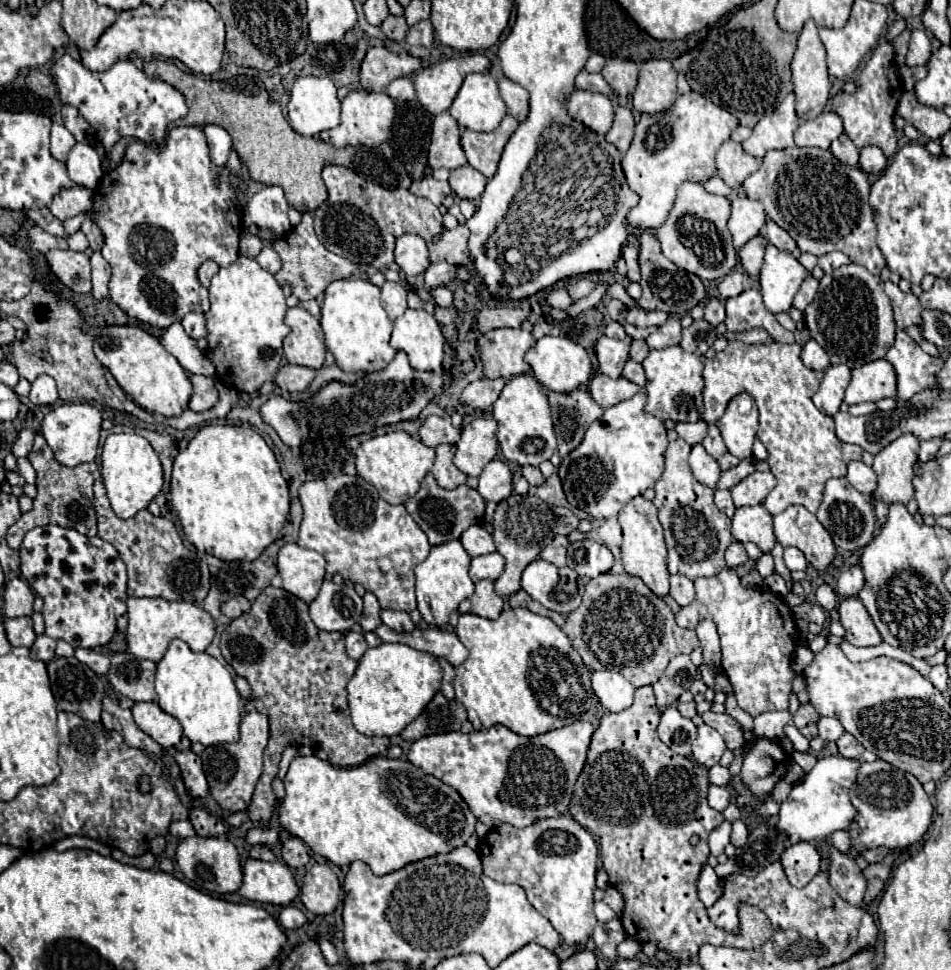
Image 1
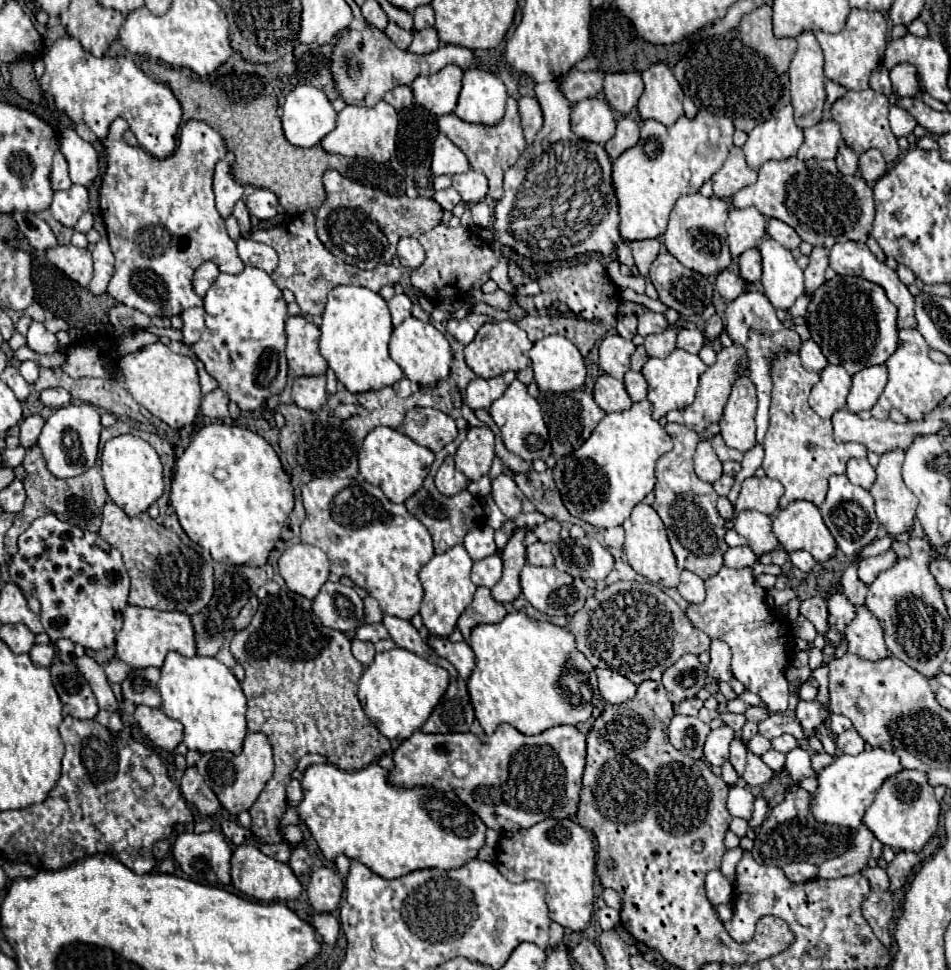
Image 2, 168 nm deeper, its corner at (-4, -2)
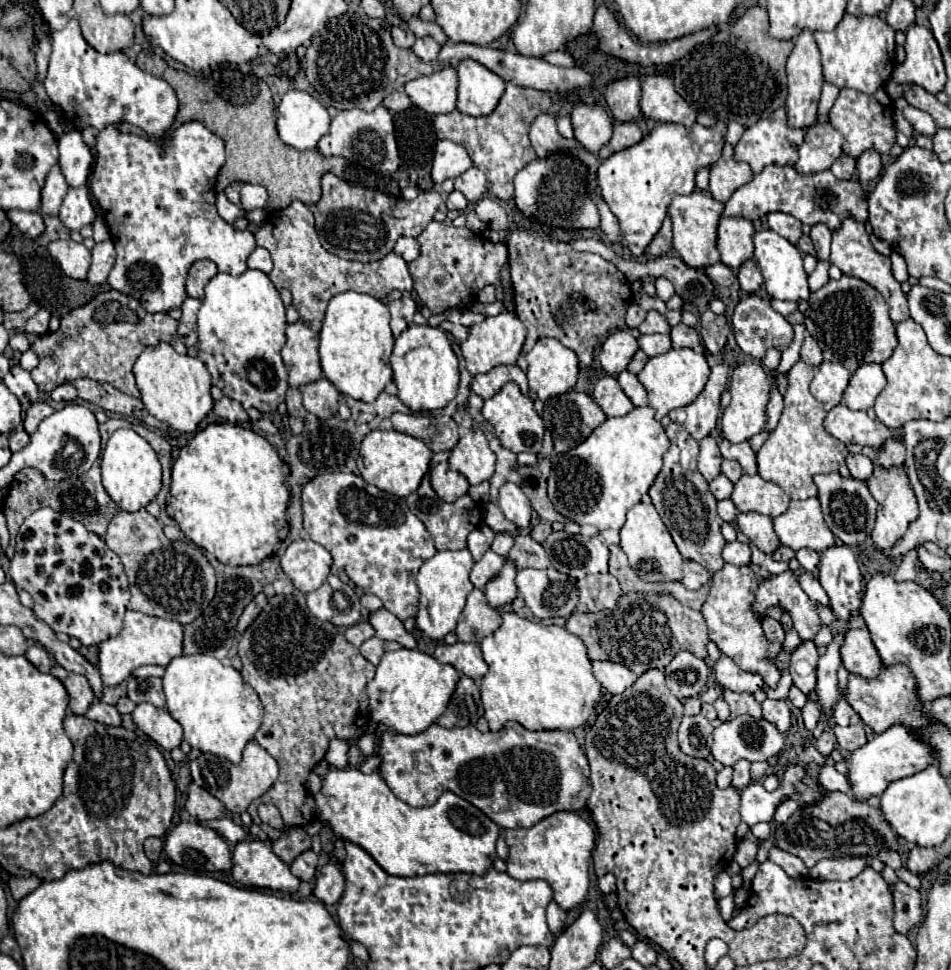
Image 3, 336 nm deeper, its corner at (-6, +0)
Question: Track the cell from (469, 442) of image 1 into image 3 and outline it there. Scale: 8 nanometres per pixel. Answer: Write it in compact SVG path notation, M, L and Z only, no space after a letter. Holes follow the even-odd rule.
M479 427L469 429L459 439L459 443L455 445L455 449L449 455L449 467L453 471L461 473L469 481L469 485L479 485L481 481L489 481L491 479L491 475L495 471L495 453L489 449L489 443L487 443L487 439L485 439L485 435L483 435L483 431Z

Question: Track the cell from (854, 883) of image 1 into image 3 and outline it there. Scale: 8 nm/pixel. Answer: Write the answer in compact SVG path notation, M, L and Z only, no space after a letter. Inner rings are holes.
M897 883L893 887L893 903L895 917L893 925L899 933L909 933L913 927L921 925L923 909L921 909L921 893L907 883Z

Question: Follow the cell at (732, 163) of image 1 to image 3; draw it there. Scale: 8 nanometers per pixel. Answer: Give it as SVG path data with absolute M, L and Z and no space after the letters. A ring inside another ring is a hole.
M723 145L719 161L709 167L709 193L715 201L725 203L741 185L749 183L753 177L747 163L733 159L733 145Z

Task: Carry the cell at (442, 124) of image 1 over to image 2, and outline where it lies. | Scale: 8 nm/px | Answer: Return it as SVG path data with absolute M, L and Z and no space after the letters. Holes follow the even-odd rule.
M439 133L435 143L433 143L433 161L431 161L431 171L433 175L457 175L465 173L469 169L469 161L465 153L453 145L447 135Z

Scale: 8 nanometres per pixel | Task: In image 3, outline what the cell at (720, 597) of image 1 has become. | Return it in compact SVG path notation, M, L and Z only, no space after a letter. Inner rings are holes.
M725 565L721 571L713 575L713 585L703 605L703 617L709 625L709 639L717 643L717 647L725 655L729 655L741 669L759 673L769 687L775 687L781 679L781 673L777 665L769 663L767 659L767 639L761 629L761 619L751 609L757 585L759 579L747 565Z

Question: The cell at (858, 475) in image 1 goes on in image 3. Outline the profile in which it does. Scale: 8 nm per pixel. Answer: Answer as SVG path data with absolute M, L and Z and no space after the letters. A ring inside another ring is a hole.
M849 453L845 461L847 461L847 467L855 479L867 481L873 475L873 461L869 457L865 457L863 453L857 453L857 455Z

